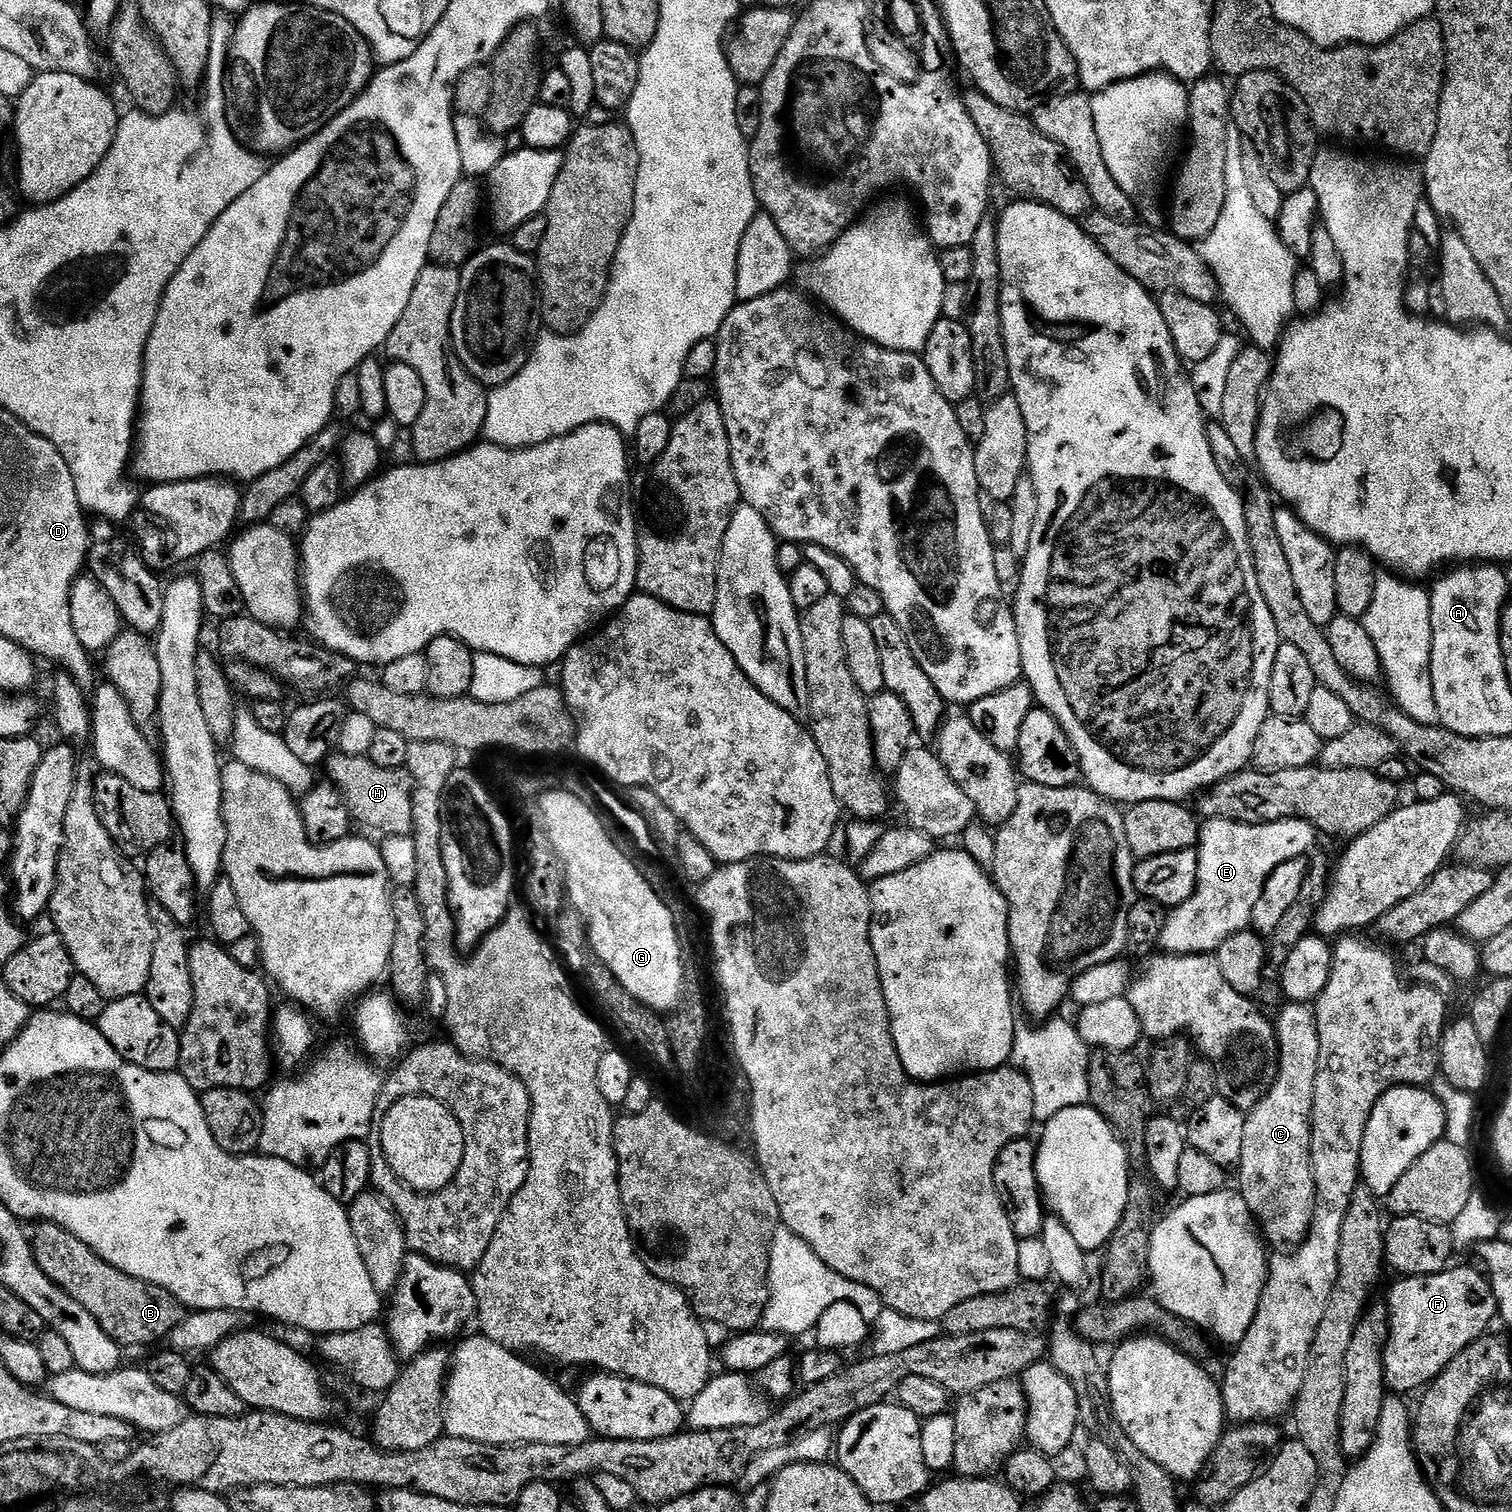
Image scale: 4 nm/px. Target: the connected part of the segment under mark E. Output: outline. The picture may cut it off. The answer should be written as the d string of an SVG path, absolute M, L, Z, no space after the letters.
M1204 820L1200 825L1200 838L1194 849L1198 858L1198 882L1190 898L1186 898L1186 902L1182 902L1177 908L1171 909L1167 913L1164 925L1160 927L1159 947L1167 955L1170 956L1202 956L1205 954L1215 953L1216 949L1222 946L1222 942L1226 942L1226 938L1230 938L1239 932L1249 931L1252 915L1254 914L1254 905L1258 903L1258 897L1262 895L1266 878L1270 878L1270 874L1274 874L1274 870L1278 870L1278 866L1282 866L1282 862L1290 862L1299 856L1307 857L1308 851L1312 848L1312 843L1318 839L1318 833L1311 824L1304 820L1283 820L1282 822L1270 822L1269 824L1239 824L1238 822L1230 822L1229 820Z

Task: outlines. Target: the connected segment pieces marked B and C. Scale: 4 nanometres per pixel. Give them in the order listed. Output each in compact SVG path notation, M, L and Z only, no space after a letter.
M36 1222L31 1228L32 1254L42 1274L49 1276L66 1295L81 1304L111 1340L121 1346L129 1344L136 1348L139 1344L156 1344L159 1340L169 1339L182 1319L182 1306L170 1293L105 1263L56 1224Z
M1288 1002L1283 1006L1280 1017L1274 1020L1276 1042L1280 1047L1276 1081L1262 1102L1247 1113L1244 1121L1238 1191L1258 1221L1263 1239L1271 1247L1273 1244L1276 1250L1292 1250L1308 1237L1312 1208L1316 1204L1310 1138L1314 1078L1318 1066L1318 1030L1316 1013L1309 1005Z

